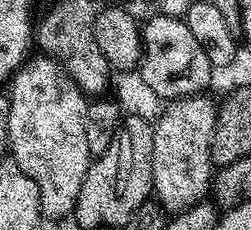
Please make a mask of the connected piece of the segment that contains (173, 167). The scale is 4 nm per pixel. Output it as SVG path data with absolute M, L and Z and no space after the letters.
M201 93L198 95L187 95L184 99L174 99L163 104L164 112L157 119L154 119L152 132L154 133L154 149L152 150L152 191L154 192L155 202L159 203L168 213L179 213L188 211L196 203L205 202L209 198L212 190L212 180L214 178L214 136L218 131L218 107L214 102L208 100L207 94Z

